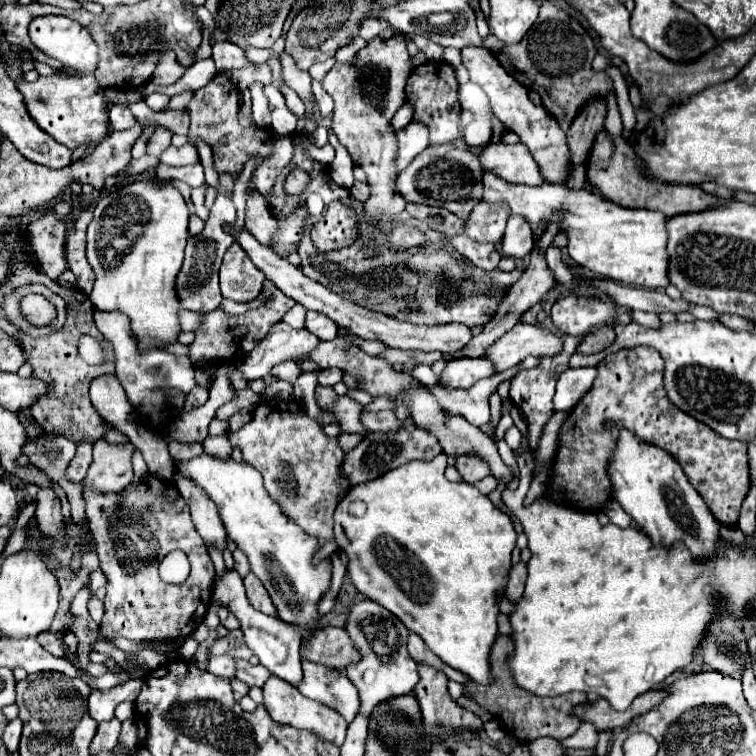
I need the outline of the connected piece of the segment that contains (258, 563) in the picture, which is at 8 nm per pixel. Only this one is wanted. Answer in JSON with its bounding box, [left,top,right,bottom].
[177,453,331,625]

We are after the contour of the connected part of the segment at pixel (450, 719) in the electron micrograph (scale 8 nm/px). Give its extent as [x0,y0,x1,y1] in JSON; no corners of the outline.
[415,667,483,735]

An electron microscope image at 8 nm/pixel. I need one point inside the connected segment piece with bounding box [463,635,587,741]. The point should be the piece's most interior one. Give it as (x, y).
(529, 716)

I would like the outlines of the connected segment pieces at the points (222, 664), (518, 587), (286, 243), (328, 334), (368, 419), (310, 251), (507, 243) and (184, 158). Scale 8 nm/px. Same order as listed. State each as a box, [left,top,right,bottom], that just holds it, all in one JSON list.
[[205,655,235,677],[505,561,527,603],[275,207,307,255],[305,311,337,341],[361,411,401,433],[298,230,319,258],[501,215,533,259],[161,145,199,167]]

